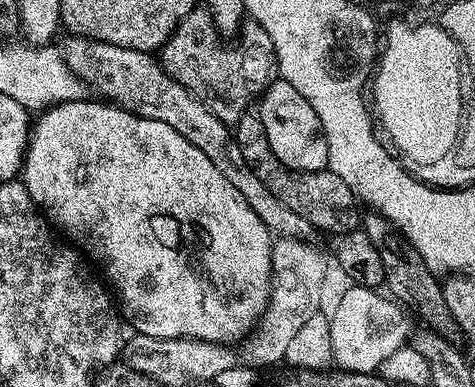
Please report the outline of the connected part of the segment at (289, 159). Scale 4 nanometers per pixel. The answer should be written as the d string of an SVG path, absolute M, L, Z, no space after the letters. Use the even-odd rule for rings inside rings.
M274 78L261 93L260 104L259 115L267 134L267 142L283 166L296 172L324 172L328 169L327 138L321 129L319 114L315 114L315 106L311 106L311 102L307 102L307 98L303 98L303 94L291 86L291 82Z

